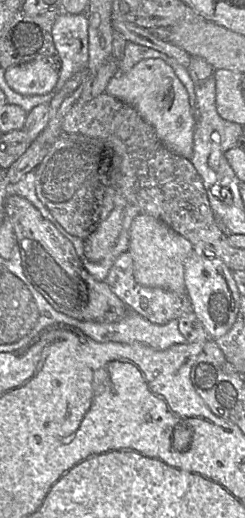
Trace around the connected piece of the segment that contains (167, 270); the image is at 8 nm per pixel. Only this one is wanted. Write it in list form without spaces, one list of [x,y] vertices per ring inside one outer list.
[[[139,214],[131,222],[129,249],[133,275],[142,286],[163,288],[179,295],[186,294],[185,263],[194,253],[193,245],[164,222],[151,215]]]

